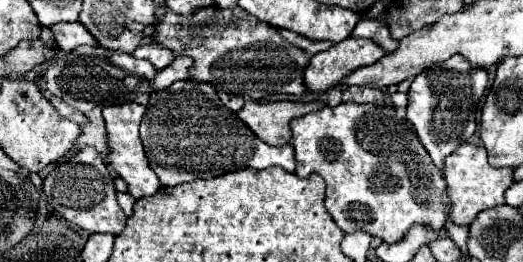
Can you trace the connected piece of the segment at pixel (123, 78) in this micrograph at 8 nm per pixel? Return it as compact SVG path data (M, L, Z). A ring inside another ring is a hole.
M79 46L73 52L59 52L53 64L45 72L47 90L59 98L63 98L67 104L89 110L85 106L93 104L123 104L123 102L135 102L139 96L145 96L151 92L151 80L155 78L157 68L149 60L139 60L133 54L121 54L121 52L109 52L107 48L99 46Z

